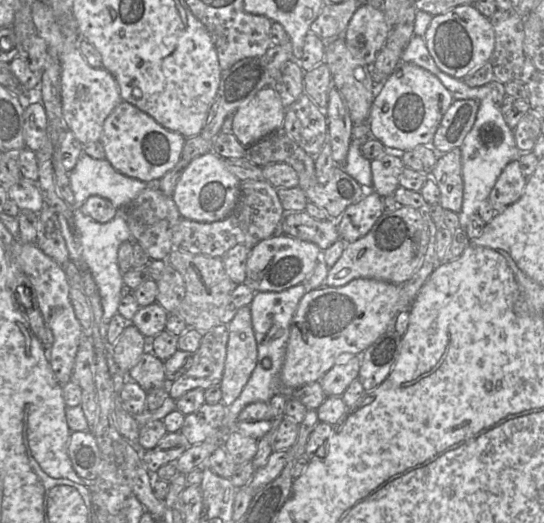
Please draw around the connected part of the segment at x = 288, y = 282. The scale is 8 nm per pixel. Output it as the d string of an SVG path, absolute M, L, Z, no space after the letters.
M274 234L251 248L246 264L244 284L255 292L281 292L302 284L313 272L321 259L322 252L312 242L303 241L285 234Z

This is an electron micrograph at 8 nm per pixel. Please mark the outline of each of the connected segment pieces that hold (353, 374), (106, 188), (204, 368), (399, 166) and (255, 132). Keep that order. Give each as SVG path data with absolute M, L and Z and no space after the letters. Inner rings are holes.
M346 356L325 373L318 382L326 398L342 396L351 382L358 379L360 365L360 356Z
M84 152L69 172L69 182L76 205L82 205L90 196L97 195L108 199L118 210L126 208L141 191L158 190L160 185L160 179L143 182L122 175L106 159L93 159Z
M220 324L203 332L198 350L192 354L191 367L177 380L168 383L168 393L174 400L195 389L220 385L229 340L228 325Z
M389 151L371 160L372 190L381 197L392 195L399 185L399 176L405 165L398 152Z
M267 86L234 113L232 133L248 147L283 128L285 109L276 90Z

